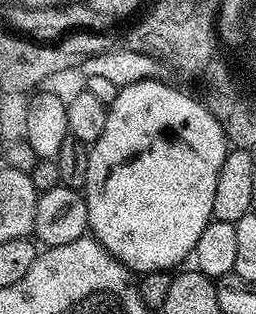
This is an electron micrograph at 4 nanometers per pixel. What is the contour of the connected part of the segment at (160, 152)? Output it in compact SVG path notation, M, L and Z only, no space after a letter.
M147 80L146 82L134 82L130 86L121 88L114 98L114 102L108 105L108 117L106 126L102 126L102 138L95 140L88 148L89 170L86 171L86 180L82 189L82 195L88 207L88 227L94 239L133 273L168 274L179 269L183 265L180 263L191 257L194 246L202 235L202 230L206 230L206 226L212 220L214 186L218 186L218 170L222 170L222 162L228 157L230 151L228 139L224 137L224 127L216 121L216 115L212 113L207 103L200 101L199 104L194 97L187 96L186 93L179 92L176 88L168 87L172 86L165 81Z

